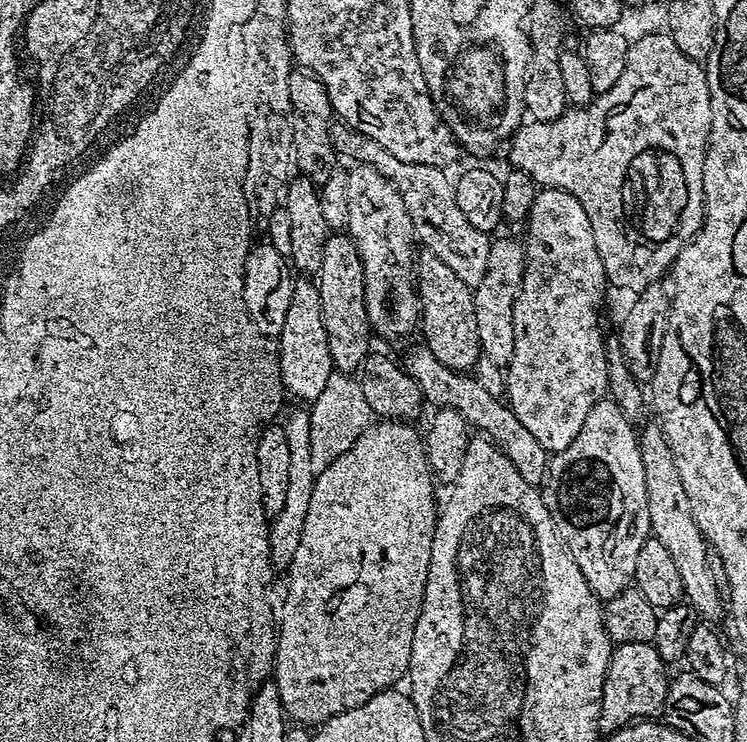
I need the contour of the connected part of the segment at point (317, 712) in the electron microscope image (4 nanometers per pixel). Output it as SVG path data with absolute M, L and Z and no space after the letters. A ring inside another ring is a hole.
M380 420L373 423L371 426L365 428L364 432L357 437L356 441L352 443L350 448L344 454L336 457L334 462L323 465L315 473L312 482L312 493L310 494L310 510L306 510L306 522L302 526L300 533L302 538L298 541L298 551L294 554L294 562L290 562L290 566L286 570L288 576L288 589L284 592L284 609L278 612L278 631L276 632L276 656L274 669L274 682L278 686L278 694L284 703L284 715L289 721L295 722L300 726L319 726L325 724L332 716L337 716L343 712L347 712L350 708L357 708L362 706L370 698L374 698L380 692L387 692L393 686L405 679L408 674L408 663L410 662L410 646L414 642L414 626L418 622L418 614L422 606L422 598L426 590L426 578L428 577L428 567L430 566L430 554L432 553L432 543L434 542L434 530L436 529L436 517L438 515L438 500L436 504L436 492L432 489L434 485L434 478L431 470L428 468L428 459L424 453L424 441L421 433L415 432L412 429L413 425L408 422L401 422L399 420Z

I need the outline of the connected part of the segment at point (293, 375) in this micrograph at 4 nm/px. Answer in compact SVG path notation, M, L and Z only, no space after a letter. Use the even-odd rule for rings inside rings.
M300 274L292 281L290 304L286 309L278 337L278 359L280 362L280 382L285 393L297 396L297 401L319 401L326 382L333 374L330 348L326 342L326 326L322 322L320 291L316 288L315 279Z

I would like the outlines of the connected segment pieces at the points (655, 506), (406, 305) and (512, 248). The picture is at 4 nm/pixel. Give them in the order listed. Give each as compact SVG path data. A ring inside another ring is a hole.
M645 423L639 429L640 454L642 470L646 478L646 502L650 510L651 535L670 554L674 567L678 569L678 578L682 578L684 587L683 599L688 600L687 607L697 617L708 622L716 622L720 616L720 588L716 585L716 576L712 573L712 564L708 561L710 549L702 530L698 530L698 522L694 522L694 514L690 510L690 498L686 498L686 489L682 487L682 477L678 475L678 466L674 466L674 458L670 454L670 446L664 437L659 423Z
M362 164L353 167L348 172L348 185L346 186L346 198L348 199L348 223L346 225L347 235L351 236L352 241L356 244L356 249L360 255L362 264L362 274L364 275L364 305L368 315L368 327L373 333L385 336L388 340L396 340L399 336L408 336L412 331L417 331L420 322L420 297L416 295L416 286L414 283L414 251L412 252L412 240L414 244L414 233L412 230L412 214L408 212L407 206L402 202L398 190L378 170L374 170L368 164Z
M512 236L495 237L489 246L489 258L482 282L472 288L474 322L478 322L478 342L481 353L496 364L507 366L514 354L514 302L520 293L524 273L524 246Z

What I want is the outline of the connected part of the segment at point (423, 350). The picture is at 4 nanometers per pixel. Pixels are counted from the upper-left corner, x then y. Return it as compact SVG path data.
M423 342L412 344L405 350L402 367L406 374L410 374L410 378L414 378L414 382L418 382L418 390L429 405L432 403L436 408L458 410L458 414L462 414L462 418L467 420L473 429L479 430L499 448L510 466L514 466L514 470L518 470L518 474L522 474L526 482L543 485L544 476L548 473L550 454L535 441L530 430L526 430L526 426L518 422L512 409L501 397L499 400L486 385L479 384L472 374L456 372L450 366L442 366L442 362L434 358L434 354Z

